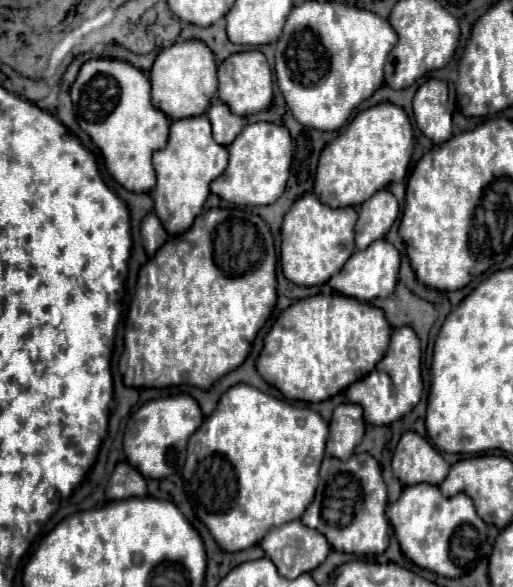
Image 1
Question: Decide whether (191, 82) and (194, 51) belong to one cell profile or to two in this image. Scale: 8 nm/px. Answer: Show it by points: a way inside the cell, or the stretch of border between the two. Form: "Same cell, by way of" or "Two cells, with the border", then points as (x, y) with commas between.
Same cell, by way of (197, 67)

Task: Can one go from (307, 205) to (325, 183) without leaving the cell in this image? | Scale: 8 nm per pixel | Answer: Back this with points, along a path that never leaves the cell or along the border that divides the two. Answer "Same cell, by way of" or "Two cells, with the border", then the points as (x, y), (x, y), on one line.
Two cells, with the border (313, 191), (313, 193), (317, 196), (317, 199), (320, 199), (324, 204), (327, 204), (330, 208), (356, 208)

